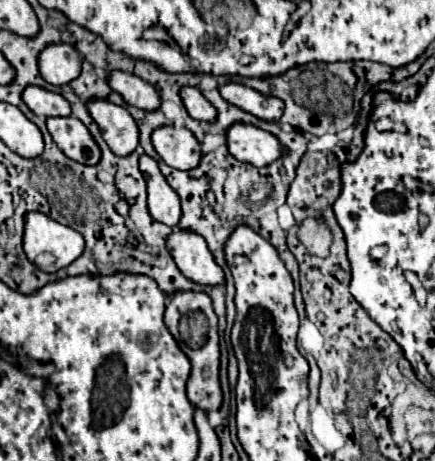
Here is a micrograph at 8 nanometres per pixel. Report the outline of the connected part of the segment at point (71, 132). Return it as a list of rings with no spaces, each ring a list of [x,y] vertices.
[[[56,116],[46,120],[48,130],[56,142],[56,146],[72,160],[82,162],[82,164],[96,164],[100,160],[100,148],[90,136],[88,128],[72,116]]]

